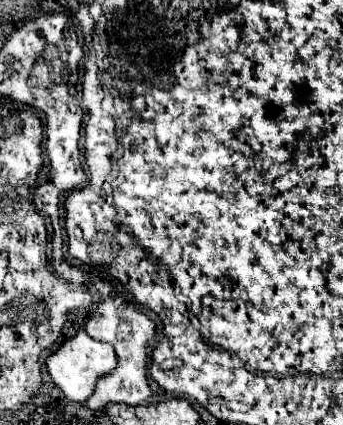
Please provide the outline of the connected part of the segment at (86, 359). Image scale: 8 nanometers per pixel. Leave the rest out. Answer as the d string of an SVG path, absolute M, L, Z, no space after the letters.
M79 331L73 339L67 339L47 359L47 369L49 369L49 375L53 377L53 383L57 387L61 387L61 391L67 399L77 401L77 403L85 403L93 395L97 381L101 377L109 375L115 367L117 367L117 355L115 355L113 345L103 343L103 341L95 341L89 335L85 335L85 331Z

